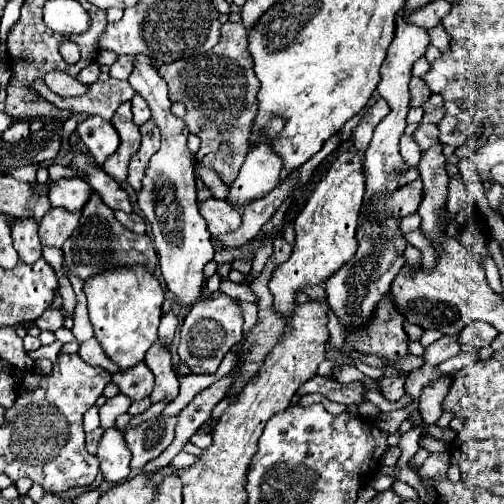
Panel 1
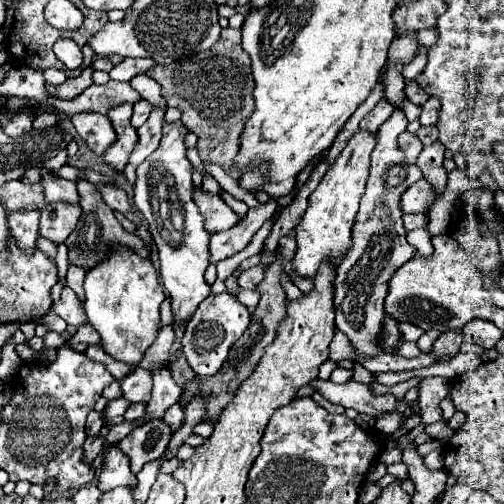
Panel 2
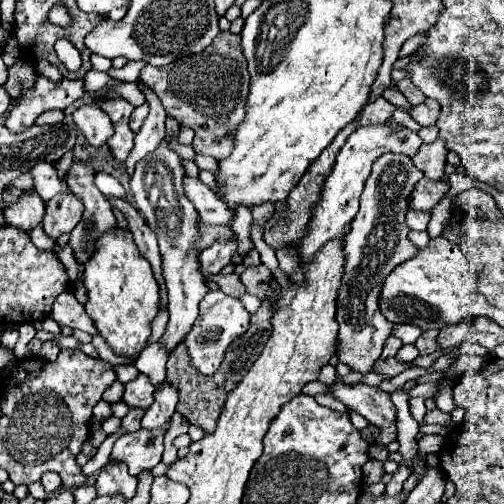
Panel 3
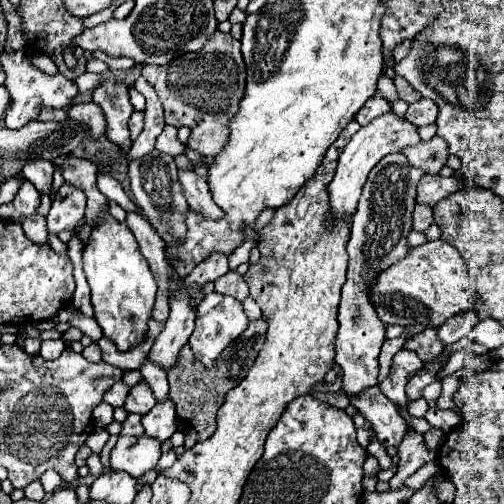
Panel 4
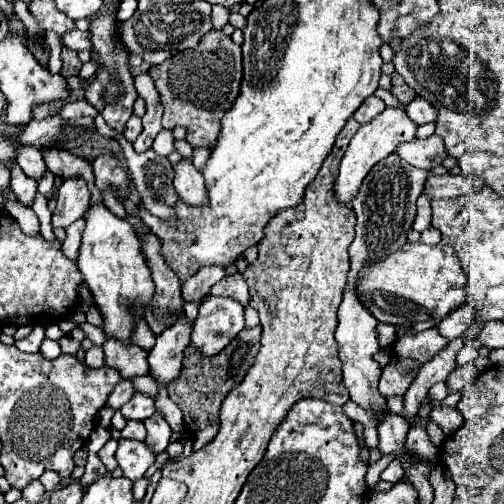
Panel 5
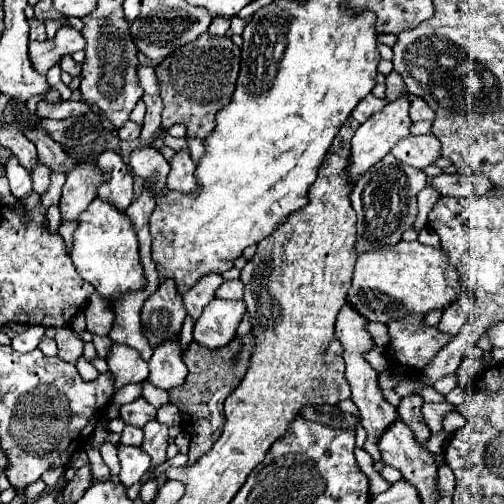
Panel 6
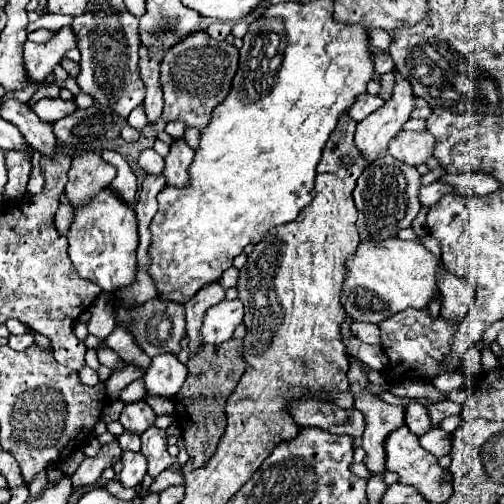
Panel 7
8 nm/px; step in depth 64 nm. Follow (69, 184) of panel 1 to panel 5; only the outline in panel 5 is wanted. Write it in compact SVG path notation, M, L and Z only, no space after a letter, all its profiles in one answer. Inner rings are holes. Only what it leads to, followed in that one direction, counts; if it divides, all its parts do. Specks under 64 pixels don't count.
M20 146L16 162L24 170L24 174L30 176L30 178L34 178L34 180L38 180L42 176L42 172L46 170L40 150L34 148L34 146Z

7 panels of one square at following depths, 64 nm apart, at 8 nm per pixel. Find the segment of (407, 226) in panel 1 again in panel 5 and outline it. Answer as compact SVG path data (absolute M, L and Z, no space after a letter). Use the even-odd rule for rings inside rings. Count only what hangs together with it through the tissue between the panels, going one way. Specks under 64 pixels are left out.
M420 194L418 198L418 214L416 214L416 220L414 220L414 230L422 232L430 226L430 200L426 194Z

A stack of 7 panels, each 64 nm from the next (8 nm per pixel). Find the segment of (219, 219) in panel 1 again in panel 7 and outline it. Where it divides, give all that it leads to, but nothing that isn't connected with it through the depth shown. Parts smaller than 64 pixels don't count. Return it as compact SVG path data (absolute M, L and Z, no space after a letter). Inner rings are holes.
M174 138L174 142L170 144L170 152L164 158L166 166L164 166L164 176L168 186L176 186L182 188L188 184L190 176L188 176L188 166L192 164L194 158L194 150L186 144L184 138Z

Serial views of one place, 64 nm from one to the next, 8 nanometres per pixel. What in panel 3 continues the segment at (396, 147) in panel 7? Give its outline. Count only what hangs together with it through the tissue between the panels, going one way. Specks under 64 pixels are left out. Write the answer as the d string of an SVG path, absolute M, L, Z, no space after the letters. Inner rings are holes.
M436 138L430 144L422 144L420 150L412 156L412 162L418 170L422 170L430 180L444 178L444 166L446 166L446 142Z

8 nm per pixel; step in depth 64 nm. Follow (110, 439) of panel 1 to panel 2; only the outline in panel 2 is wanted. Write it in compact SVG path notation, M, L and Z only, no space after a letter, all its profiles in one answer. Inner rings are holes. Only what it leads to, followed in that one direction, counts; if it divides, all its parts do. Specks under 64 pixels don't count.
M114 444L104 454L104 466L102 466L100 476L98 476L98 488L100 488L100 492L108 492L108 490L114 490L118 486L134 488L136 476L128 468L128 458Z

